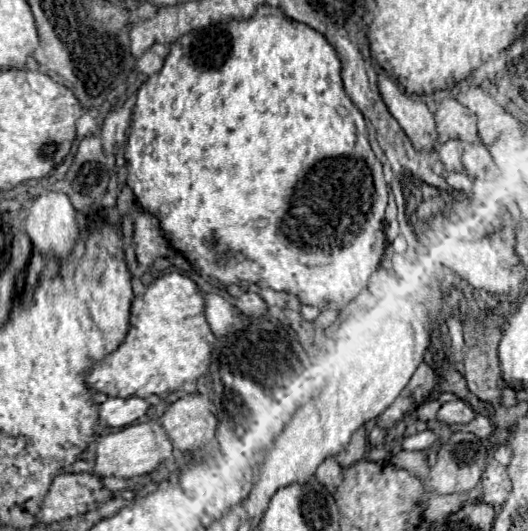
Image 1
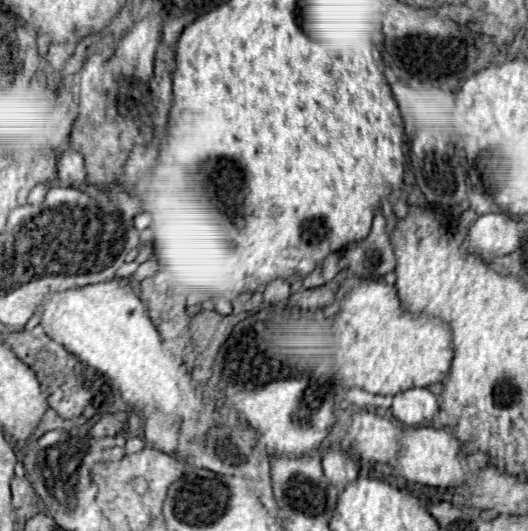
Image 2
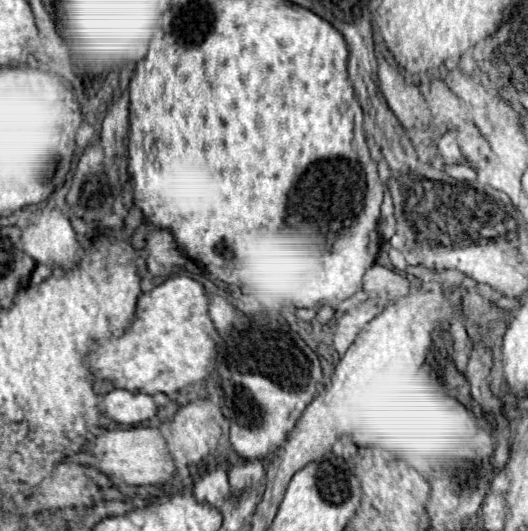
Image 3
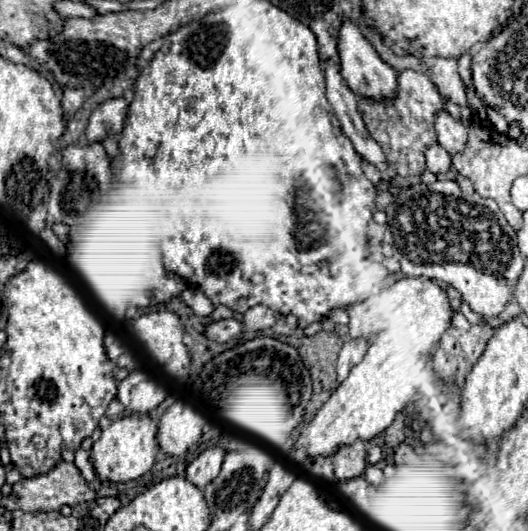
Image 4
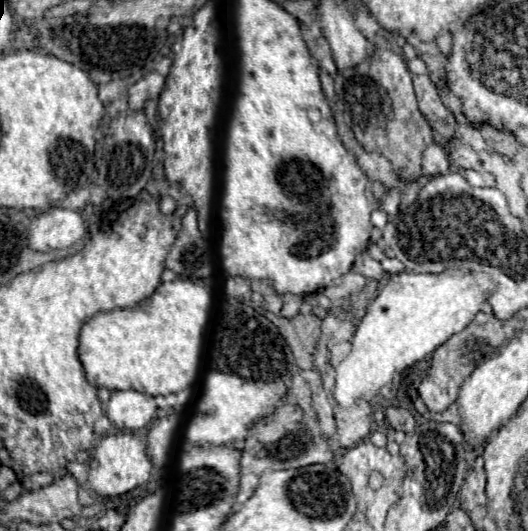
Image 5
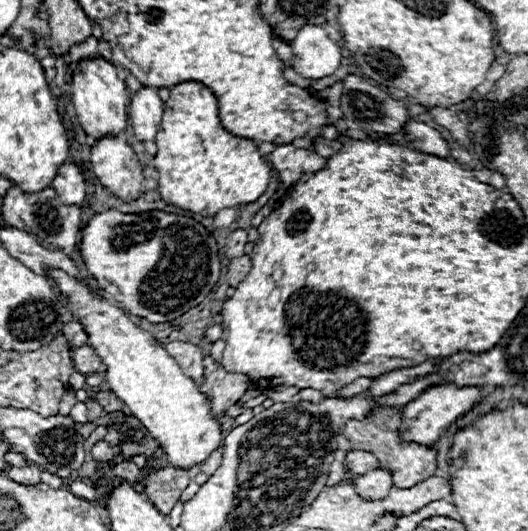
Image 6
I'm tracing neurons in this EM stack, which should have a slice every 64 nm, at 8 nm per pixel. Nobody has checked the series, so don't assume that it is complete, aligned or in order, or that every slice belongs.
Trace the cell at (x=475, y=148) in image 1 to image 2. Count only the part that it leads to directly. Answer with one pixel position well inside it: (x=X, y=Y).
(x=58, y=120)

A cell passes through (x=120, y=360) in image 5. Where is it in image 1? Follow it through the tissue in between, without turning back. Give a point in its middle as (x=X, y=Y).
(x=168, y=347)

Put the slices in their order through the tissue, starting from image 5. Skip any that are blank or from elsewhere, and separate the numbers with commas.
5, 2, 4, 6, 3, 1

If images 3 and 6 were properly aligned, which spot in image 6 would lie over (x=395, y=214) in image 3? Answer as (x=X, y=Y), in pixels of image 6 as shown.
(x=298, y=403)

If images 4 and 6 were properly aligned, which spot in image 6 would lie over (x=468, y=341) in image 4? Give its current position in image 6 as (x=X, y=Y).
(x=161, y=493)

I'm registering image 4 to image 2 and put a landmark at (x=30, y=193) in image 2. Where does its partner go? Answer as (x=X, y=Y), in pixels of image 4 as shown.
(x=475, y=184)

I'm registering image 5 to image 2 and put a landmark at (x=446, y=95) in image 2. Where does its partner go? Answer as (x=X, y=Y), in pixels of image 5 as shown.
(x=104, y=87)

